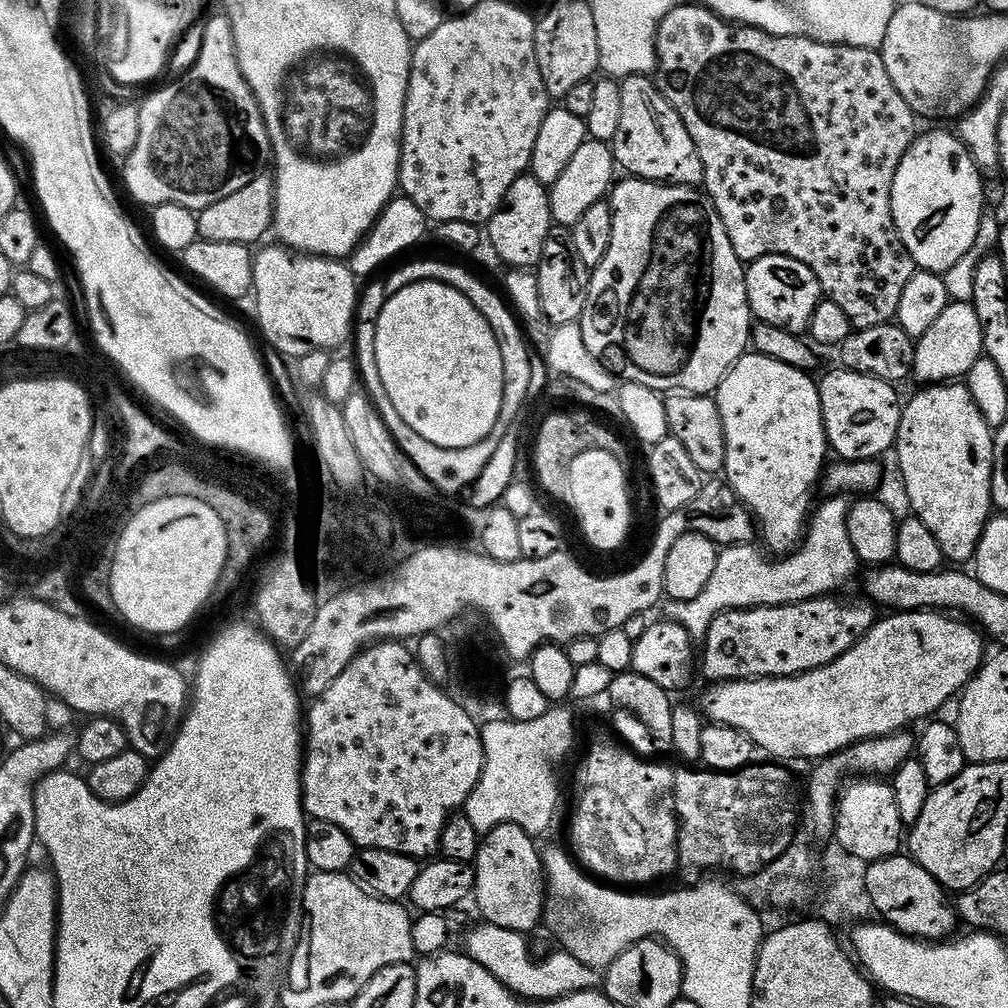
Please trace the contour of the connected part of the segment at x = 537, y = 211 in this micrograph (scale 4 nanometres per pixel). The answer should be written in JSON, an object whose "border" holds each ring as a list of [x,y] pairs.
{"border":[[[525,174],[510,182],[510,190],[506,190],[498,210],[486,222],[486,240],[487,243],[488,240],[492,243],[497,258],[505,260],[505,265],[531,269],[539,262],[542,242],[550,235],[553,228],[548,188],[539,184],[531,174]]]}

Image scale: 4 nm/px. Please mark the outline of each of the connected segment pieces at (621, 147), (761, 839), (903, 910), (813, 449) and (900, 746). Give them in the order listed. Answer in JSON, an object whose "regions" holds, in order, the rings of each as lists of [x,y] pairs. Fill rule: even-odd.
{"regions":[[[[651,75],[625,76],[620,80],[620,120],[618,131],[610,141],[612,156],[617,165],[629,176],[641,176],[643,180],[663,180],[669,184],[699,185],[704,178],[702,170],[702,158],[698,158],[698,150],[686,134],[686,126],[682,126],[682,118],[678,118],[678,110],[662,98],[662,94],[656,89],[655,79]]],[[[753,762],[732,772],[717,772],[713,769],[702,768],[702,804],[704,804],[704,818],[710,820],[710,846],[716,846],[716,856],[720,856],[720,866],[728,868],[735,875],[751,876],[760,872],[765,865],[785,852],[789,836],[798,820],[798,804],[802,802],[802,792],[795,773],[785,767],[780,772],[781,763],[759,764]],[[780,776],[788,776],[788,788],[776,788],[780,784]]],[[[897,854],[871,861],[866,870],[866,890],[875,915],[903,936],[939,942],[957,931],[958,917],[949,893],[911,855]]],[[[749,350],[738,358],[738,362],[734,362],[714,393],[726,438],[723,479],[754,517],[759,531],[760,528],[764,531],[764,540],[769,548],[767,551],[772,554],[788,554],[797,547],[810,512],[808,495],[821,479],[826,464],[824,452],[829,451],[817,381],[808,376],[811,375],[803,368],[786,366],[786,362],[778,362],[758,351]]],[[[901,730],[892,732],[888,736],[871,736],[868,740],[858,740],[850,748],[843,749],[831,756],[825,756],[819,761],[816,773],[808,780],[808,792],[806,788],[806,800],[812,803],[812,820],[820,828],[831,829],[834,824],[834,805],[841,791],[840,775],[847,768],[853,768],[856,774],[891,774],[896,771],[898,765],[909,759],[914,752],[914,736],[911,731]]]]}

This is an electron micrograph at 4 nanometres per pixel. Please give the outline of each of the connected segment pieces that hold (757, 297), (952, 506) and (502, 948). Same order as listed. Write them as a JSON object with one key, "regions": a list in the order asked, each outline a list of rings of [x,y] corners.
{"regions":[[[[770,254],[751,261],[744,269],[748,305],[756,320],[765,320],[779,328],[803,333],[812,320],[817,304],[822,299],[818,278],[802,262],[782,254]]],[[[932,382],[921,392],[916,392],[912,397],[903,401],[900,409],[900,421],[898,422],[898,430],[896,431],[896,443],[894,445],[894,453],[896,452],[896,464],[900,467],[900,480],[904,483],[904,496],[908,499],[911,515],[916,516],[924,523],[926,530],[930,530],[930,534],[934,534],[934,538],[938,542],[938,546],[942,550],[945,561],[960,562],[956,560],[971,561],[976,555],[976,544],[980,541],[980,535],[984,529],[984,523],[988,521],[992,507],[992,438],[993,429],[989,428],[986,418],[982,418],[982,410],[978,410],[978,406],[974,406],[974,398],[970,398],[970,390],[967,383],[964,382]]],[[[477,922],[468,932],[468,941],[462,945],[463,951],[478,966],[490,970],[498,982],[506,990],[510,990],[521,1001],[556,1000],[559,996],[569,996],[575,992],[590,992],[599,989],[602,984],[602,976],[597,969],[586,966],[586,962],[578,962],[574,954],[563,950],[555,950],[549,956],[540,956],[535,960],[528,949],[525,933],[503,929],[501,926]]]]}

